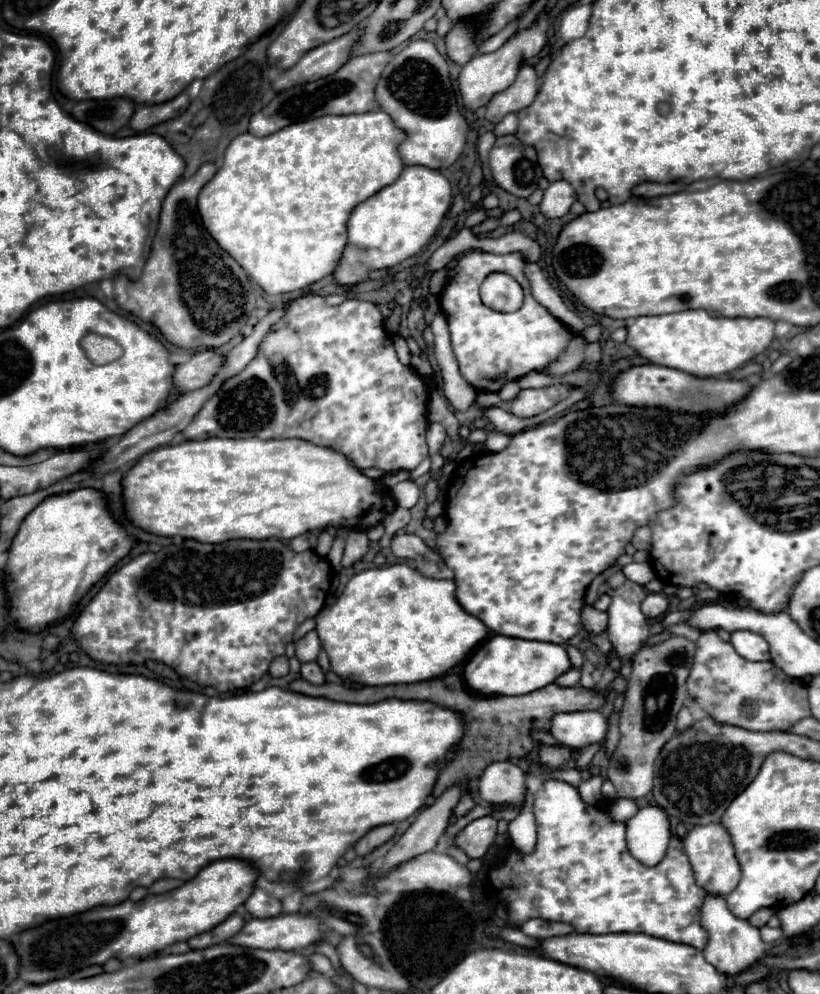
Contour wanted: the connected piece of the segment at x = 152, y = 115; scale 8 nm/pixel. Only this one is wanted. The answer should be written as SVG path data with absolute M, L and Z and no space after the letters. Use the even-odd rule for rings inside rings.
M182 92L180 96L176 96L176 100L168 100L164 104L154 104L154 106L136 106L132 118L130 118L130 128L136 132L146 132L148 128L166 122L170 118L180 116L186 108L188 108L190 100L188 96Z

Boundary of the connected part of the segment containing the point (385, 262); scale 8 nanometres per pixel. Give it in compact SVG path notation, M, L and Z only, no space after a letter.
M406 166L400 178L358 204L348 220L348 244L338 260L332 278L340 286L356 286L372 270L384 270L418 254L436 234L452 202L450 182L424 166Z

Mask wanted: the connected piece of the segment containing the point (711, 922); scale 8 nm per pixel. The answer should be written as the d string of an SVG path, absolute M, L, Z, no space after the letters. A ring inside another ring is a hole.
M706 896L702 906L702 926L710 934L708 946L704 948L704 958L726 976L736 976L736 972L744 972L748 964L756 964L760 956L764 956L766 944L760 938L760 932L756 926L752 926L748 920L740 920L730 914L726 908L726 900L722 896Z

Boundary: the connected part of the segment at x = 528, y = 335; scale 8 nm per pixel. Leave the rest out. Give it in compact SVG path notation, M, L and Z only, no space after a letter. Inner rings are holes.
M472 250L464 254L454 268L448 270L446 284L440 294L440 310L448 322L452 352L458 360L460 374L476 392L498 392L506 382L518 380L530 372L540 372L558 360L570 338L574 336L568 326L564 326L556 316L552 316L540 302L534 300L530 292L528 278L524 274L526 260L522 252L492 254L482 250ZM492 272L510 274L524 290L524 304L512 314L494 312L480 300L480 284Z

